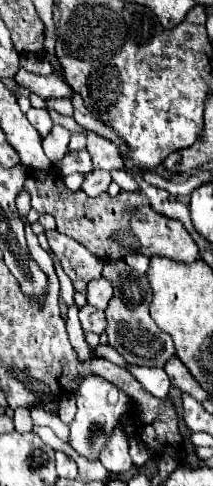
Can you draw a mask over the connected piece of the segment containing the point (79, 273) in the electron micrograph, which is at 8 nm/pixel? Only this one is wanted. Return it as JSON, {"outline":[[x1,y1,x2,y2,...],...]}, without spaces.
{"outline":[[45,231,53,255,59,259,63,271,69,275,75,287,75,305,83,307,87,303,87,283,101,277,103,259,91,255,81,243,61,235,59,231]]}

